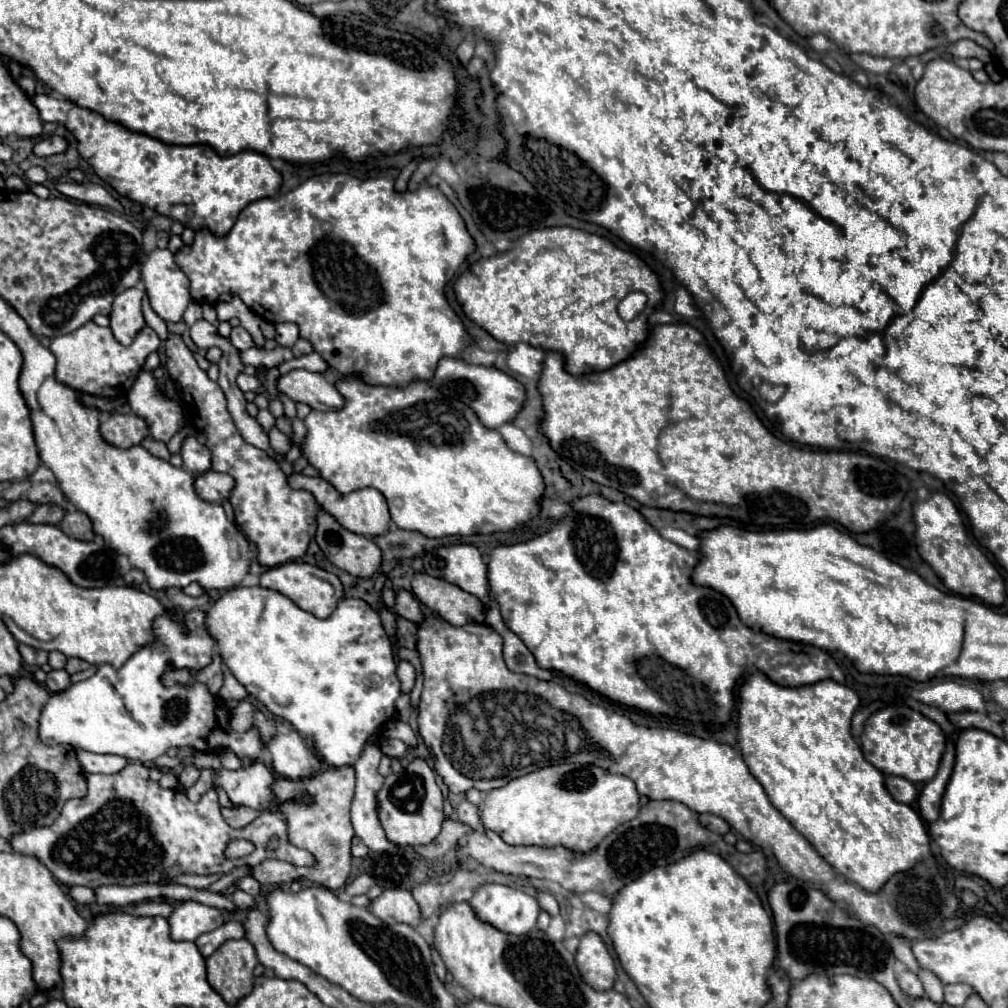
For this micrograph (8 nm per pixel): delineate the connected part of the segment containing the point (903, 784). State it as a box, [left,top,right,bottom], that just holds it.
[886,776,918,804]

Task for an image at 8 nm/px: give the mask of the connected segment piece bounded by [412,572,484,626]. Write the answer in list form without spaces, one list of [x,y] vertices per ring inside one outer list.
[[[416,574],[412,578],[412,592],[414,596],[432,608],[438,616],[442,616],[452,626],[462,626],[468,622],[484,622],[484,606],[478,598],[464,592],[456,584],[446,580]]]

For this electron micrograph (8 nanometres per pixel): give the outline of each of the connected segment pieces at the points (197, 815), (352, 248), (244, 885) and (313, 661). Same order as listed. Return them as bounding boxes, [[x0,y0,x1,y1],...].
[[10,764,316,886],[174,170,476,388],[236,875,261,896],[206,586,400,766]]

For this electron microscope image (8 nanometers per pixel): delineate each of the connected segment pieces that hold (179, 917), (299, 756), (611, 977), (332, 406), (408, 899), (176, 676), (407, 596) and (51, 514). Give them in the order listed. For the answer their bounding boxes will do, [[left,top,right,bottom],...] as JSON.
[[168,902,224,940],[268,732,322,780],[576,932,616,990],[276,370,344,410],[368,888,420,926],[162,664,192,686],[394,590,424,624],[28,504,64,524]]

